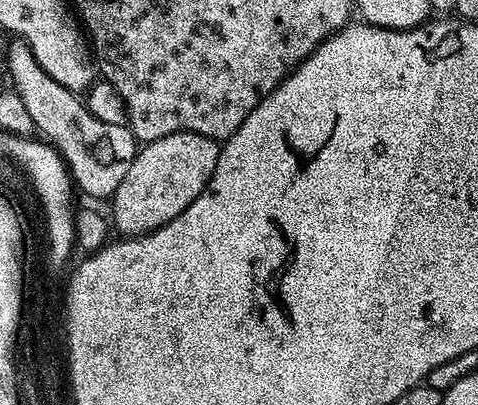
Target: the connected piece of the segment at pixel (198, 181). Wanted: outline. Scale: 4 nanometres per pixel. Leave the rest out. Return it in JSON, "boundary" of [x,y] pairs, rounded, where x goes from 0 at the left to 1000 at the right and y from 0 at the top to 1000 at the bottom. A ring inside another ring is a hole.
{"boundary":[[[362,328],[343,333],[343,343],[303,351],[291,365],[297,370],[274,398],[270,390],[251,442],[251,462],[243,462],[238,474],[234,489],[234,504],[238,504],[236,563],[245,573],[249,565],[249,578],[255,580],[299,585],[303,575],[326,570],[335,560],[343,560],[343,551],[368,541],[368,531],[377,531],[377,521],[385,521],[385,511],[404,501],[410,481],[418,481],[418,472],[427,472],[435,442],[444,442],[444,422],[452,422],[458,365],[458,351],[450,341],[429,338],[416,328]]]}

